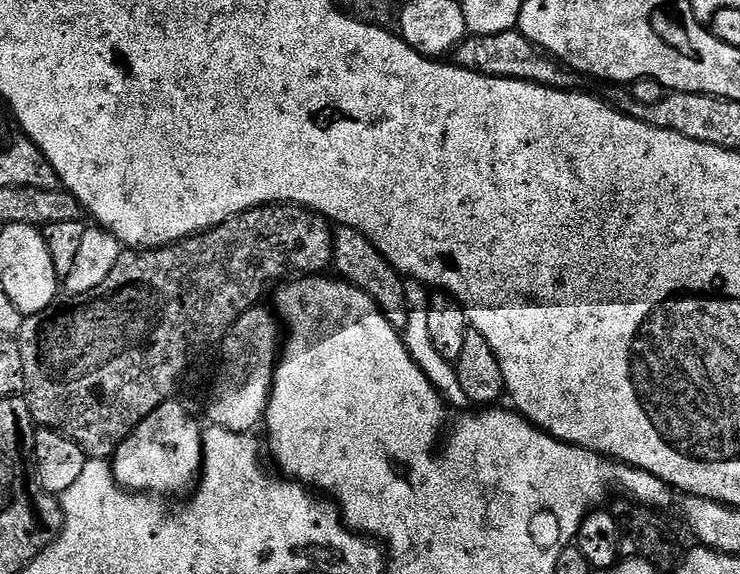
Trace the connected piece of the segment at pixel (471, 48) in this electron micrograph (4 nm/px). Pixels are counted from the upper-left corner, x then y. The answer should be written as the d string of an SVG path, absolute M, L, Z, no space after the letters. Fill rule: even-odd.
M513 30L502 34L485 36L469 35L454 49L454 60L459 67L469 68L483 76L506 78L507 80L525 80L531 84L541 84L543 88L562 88L572 90L577 87L577 73L569 70L555 57L550 56L532 41L528 41L521 32Z

